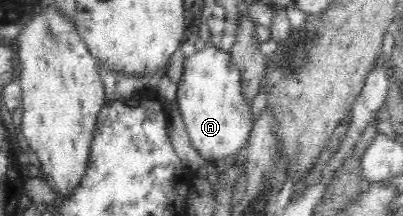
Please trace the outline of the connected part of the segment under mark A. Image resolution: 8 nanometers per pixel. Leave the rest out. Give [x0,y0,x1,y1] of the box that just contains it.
[175,43,254,162]

